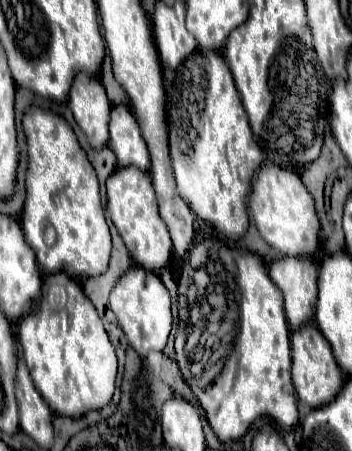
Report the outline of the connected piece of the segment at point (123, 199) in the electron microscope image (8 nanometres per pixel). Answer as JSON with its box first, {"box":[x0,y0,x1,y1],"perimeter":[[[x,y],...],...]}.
{"box":[106,166,172,272],"perimeter":[[[136,166],[118,168],[106,182],[108,188],[108,212],[118,228],[130,256],[136,264],[142,268],[148,268],[152,272],[164,268],[172,258],[172,238],[168,232],[168,226],[164,224],[160,212],[158,212],[158,200],[152,188],[152,178],[148,172],[142,172]]]}

